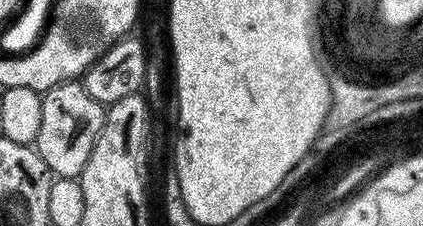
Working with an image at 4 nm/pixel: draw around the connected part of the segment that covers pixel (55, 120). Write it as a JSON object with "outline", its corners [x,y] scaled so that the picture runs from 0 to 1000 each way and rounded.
{"outline":[[[189,354],[139,367],[95,425],[99,509],[83,619],[85,668],[102,721],[111,721],[118,770],[189,788],[196,739],[206,739],[206,704],[215,704],[215,650],[225,650],[234,580],[243,580],[251,469],[215,438]]]}

